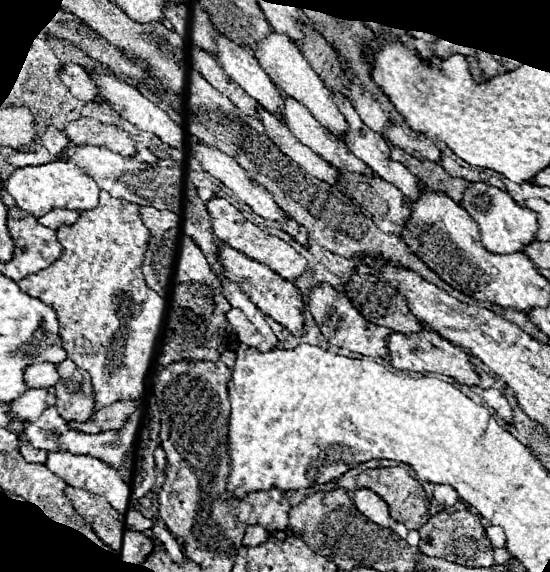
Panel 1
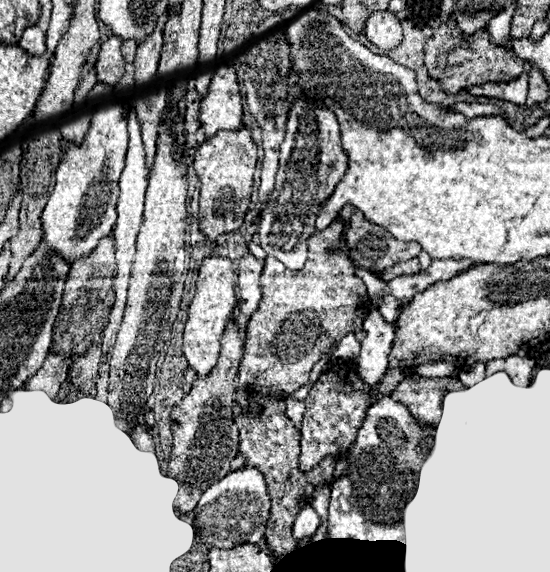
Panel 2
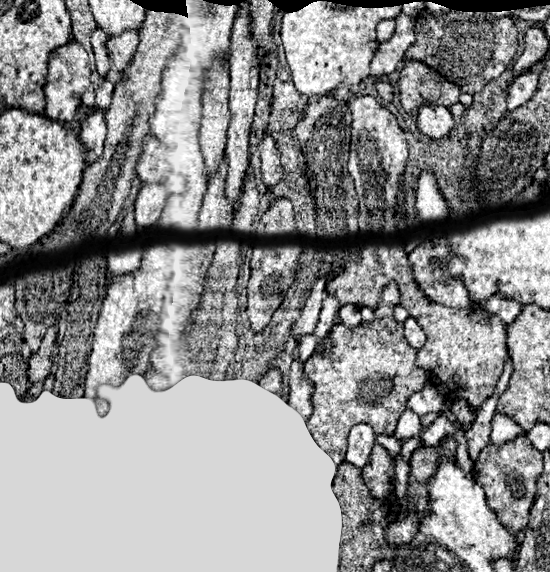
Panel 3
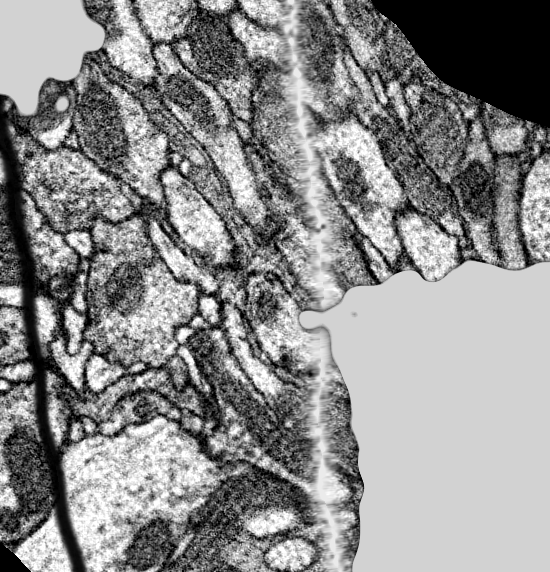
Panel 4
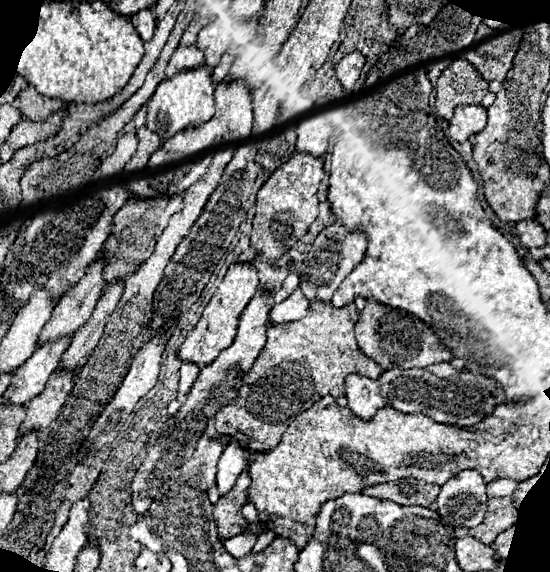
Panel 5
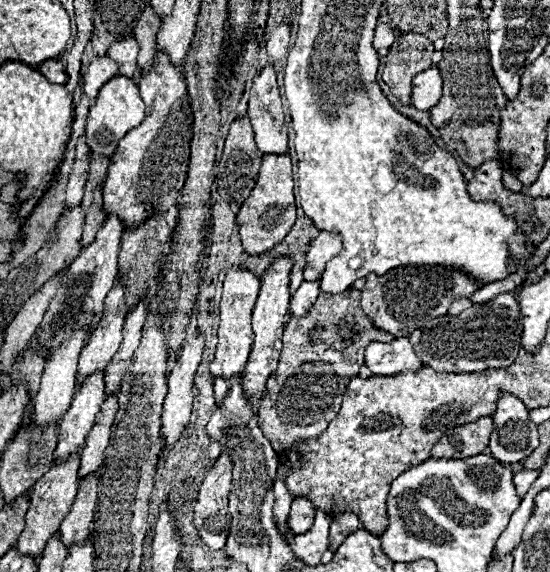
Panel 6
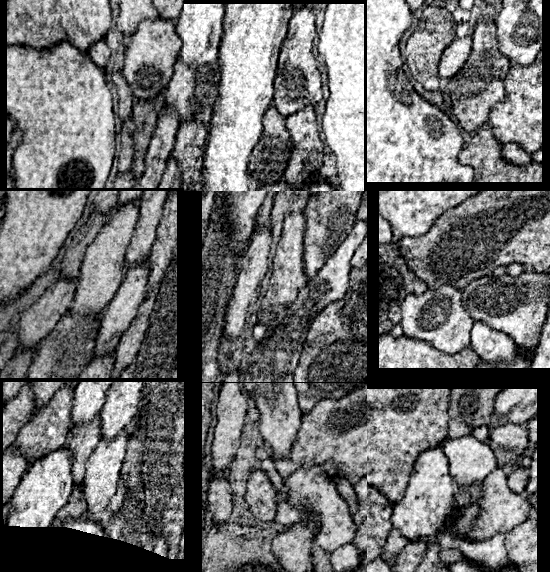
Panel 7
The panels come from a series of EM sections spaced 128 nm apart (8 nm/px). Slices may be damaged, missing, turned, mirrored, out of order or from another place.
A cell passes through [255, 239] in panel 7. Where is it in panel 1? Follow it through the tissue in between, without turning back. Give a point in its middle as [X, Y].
[225, 169]

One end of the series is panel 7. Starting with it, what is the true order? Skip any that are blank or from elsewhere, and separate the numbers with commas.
7, 1, 6, 5, 2, 4, 3

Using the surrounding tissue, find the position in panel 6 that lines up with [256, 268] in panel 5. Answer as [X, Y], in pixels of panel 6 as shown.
[252, 280]

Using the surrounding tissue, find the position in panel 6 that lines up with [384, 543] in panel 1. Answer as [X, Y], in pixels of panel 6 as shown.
[455, 67]

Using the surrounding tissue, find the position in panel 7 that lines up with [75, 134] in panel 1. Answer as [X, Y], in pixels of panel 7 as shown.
[264, 507]

